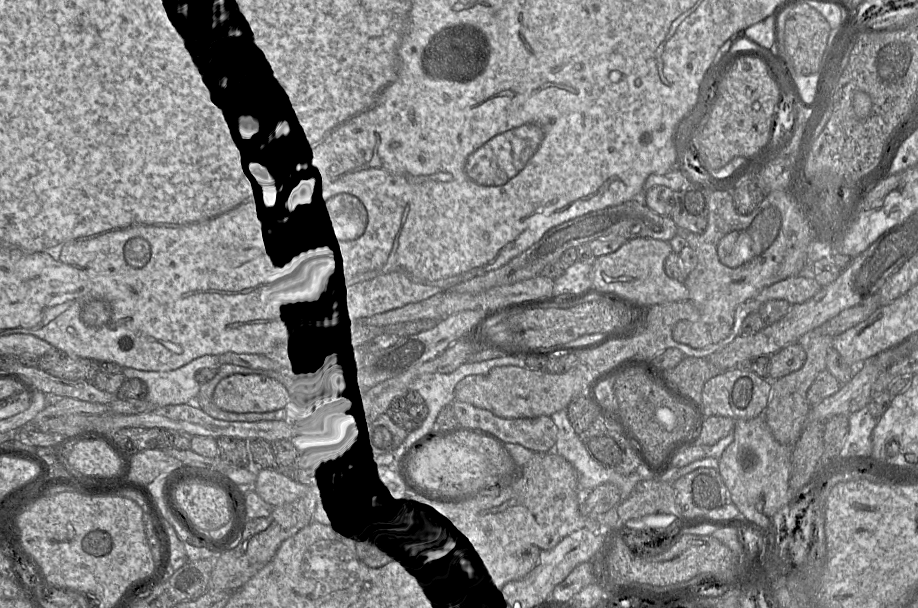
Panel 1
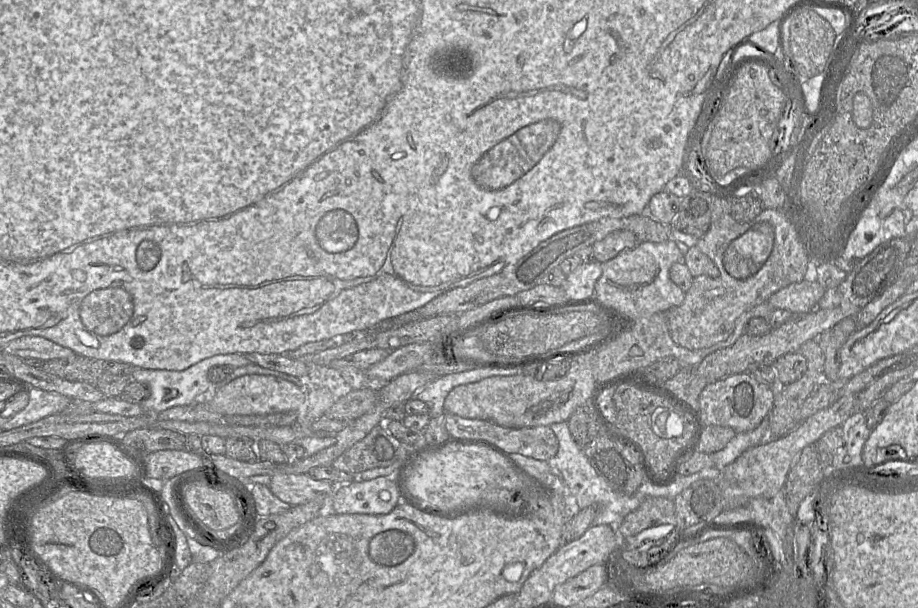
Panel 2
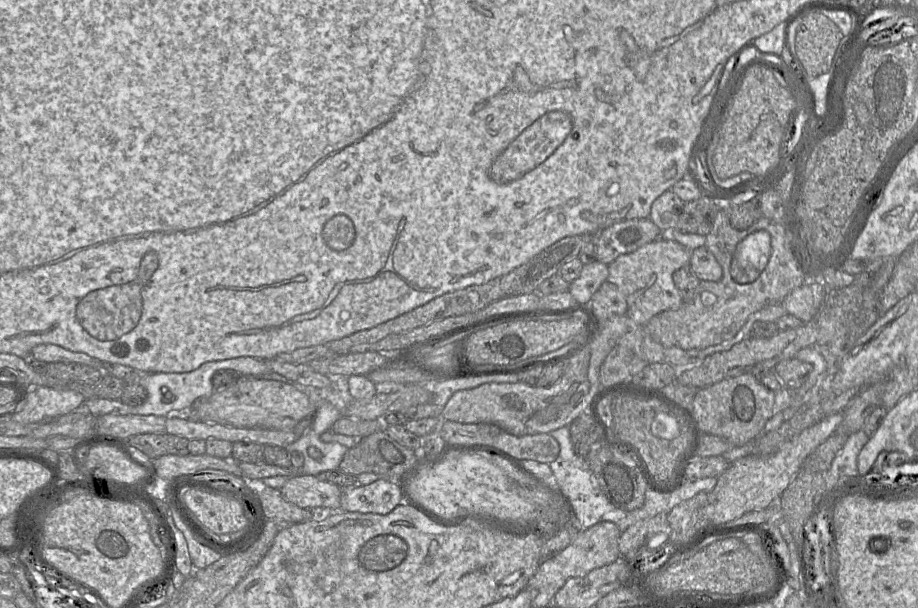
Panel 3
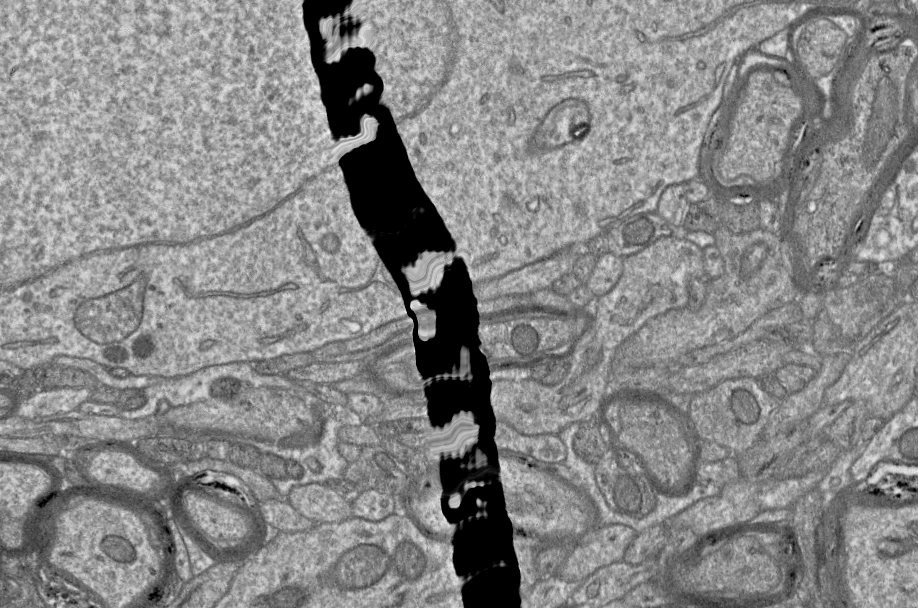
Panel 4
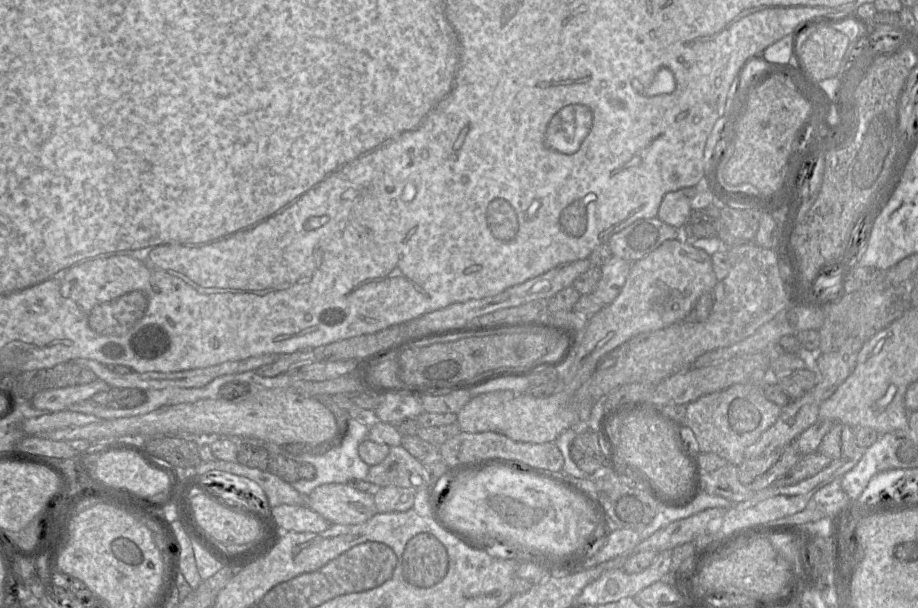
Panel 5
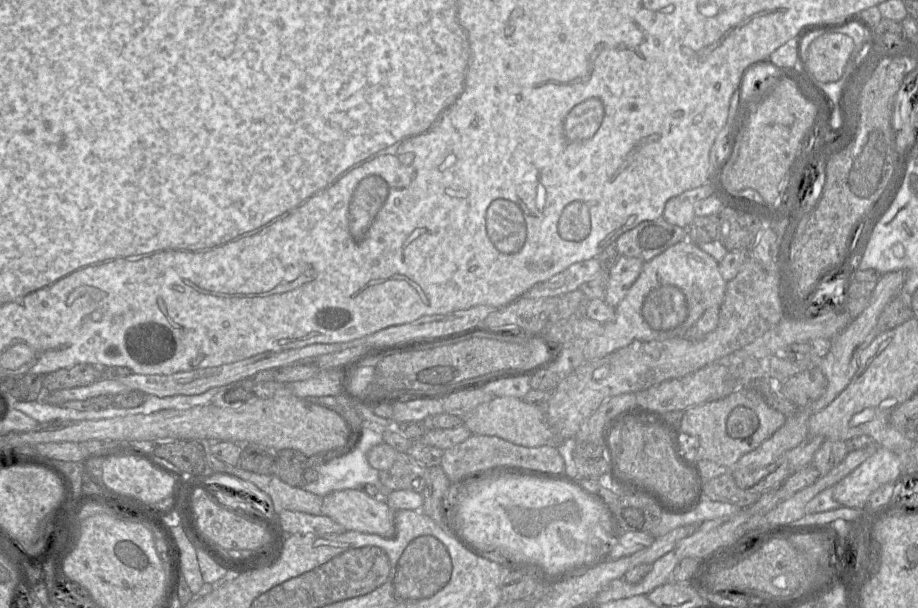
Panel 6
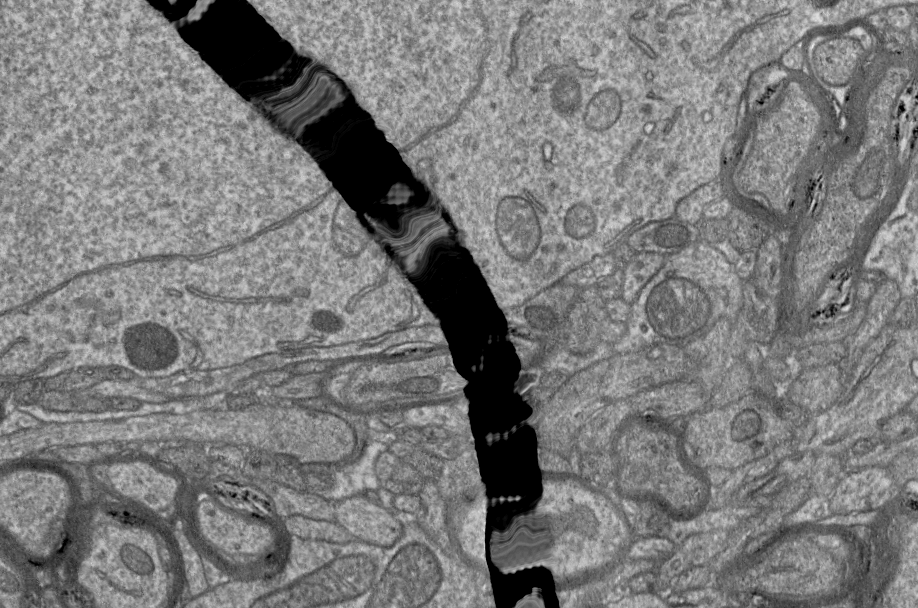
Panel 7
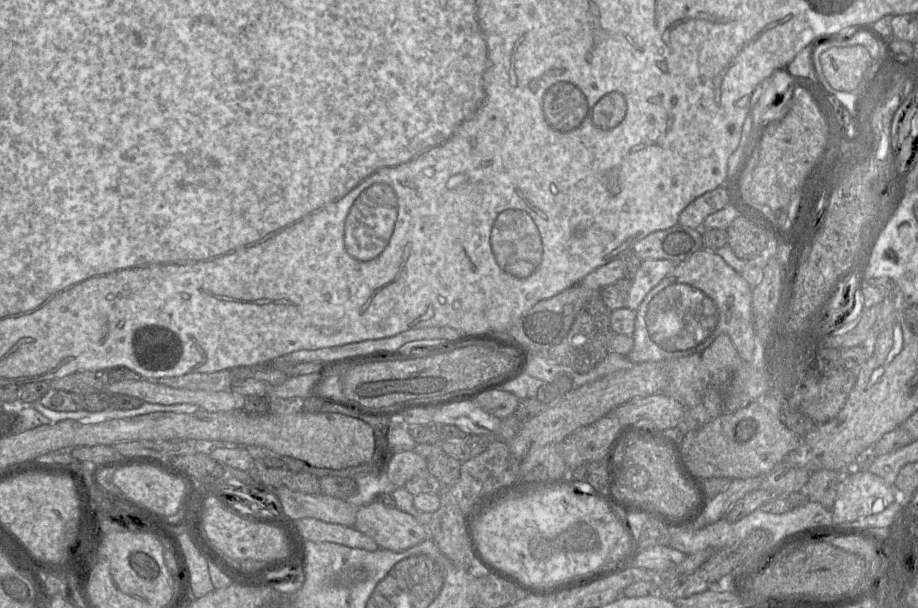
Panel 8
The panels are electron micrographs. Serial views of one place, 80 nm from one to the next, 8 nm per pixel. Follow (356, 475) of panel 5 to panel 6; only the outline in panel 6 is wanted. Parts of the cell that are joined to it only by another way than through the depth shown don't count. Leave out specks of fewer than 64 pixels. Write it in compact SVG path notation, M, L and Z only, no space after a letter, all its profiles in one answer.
M363 420L361 437L358 445L351 451L347 451L346 454L329 460L326 463L318 466L307 467L313 468L317 471L318 477L315 482L306 483L302 486L302 489L325 497L326 495L346 489L358 489L366 484L379 485L379 471L372 468L367 460L368 451L383 442L384 429L379 429L371 424L371 422Z

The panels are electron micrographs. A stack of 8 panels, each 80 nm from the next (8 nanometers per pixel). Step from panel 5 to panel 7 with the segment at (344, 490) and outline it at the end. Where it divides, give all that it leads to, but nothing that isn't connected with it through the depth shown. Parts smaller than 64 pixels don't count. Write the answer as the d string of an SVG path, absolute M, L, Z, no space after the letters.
M355 495L335 503L335 521L352 534L357 540L369 542L379 546L390 547L403 537L403 524L388 509L380 504L380 500L372 501L364 495Z

